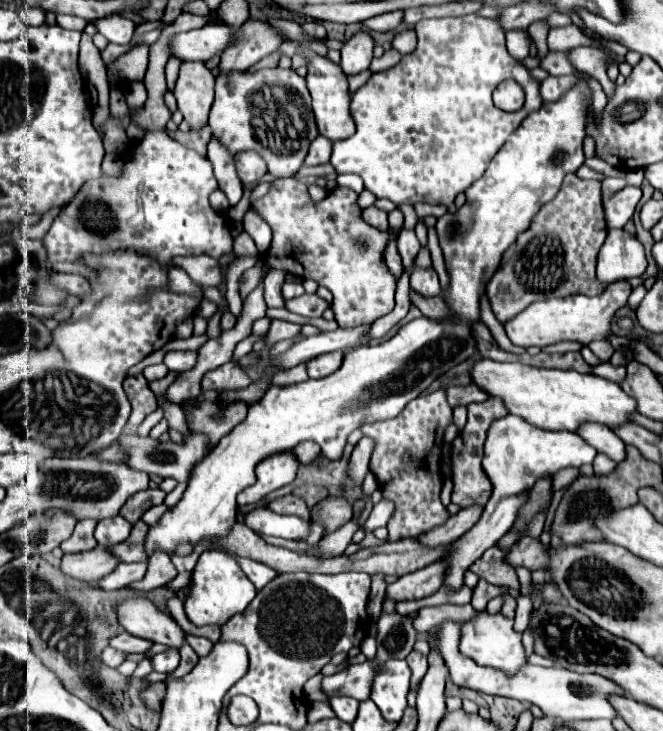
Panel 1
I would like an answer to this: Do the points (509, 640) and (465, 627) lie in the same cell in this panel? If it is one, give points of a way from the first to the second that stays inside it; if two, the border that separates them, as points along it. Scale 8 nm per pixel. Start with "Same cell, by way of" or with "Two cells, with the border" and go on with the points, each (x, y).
Same cell, by way of (470, 638)

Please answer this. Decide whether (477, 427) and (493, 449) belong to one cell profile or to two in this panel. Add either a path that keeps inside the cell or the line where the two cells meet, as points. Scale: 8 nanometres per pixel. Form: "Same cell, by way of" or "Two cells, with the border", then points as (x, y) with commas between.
Two cells, with the border (483, 507), (486, 507), (493, 492), (493, 484), (489, 481), (488, 475), (482, 468), (486, 434), (492, 422), (507, 416), (509, 413)

